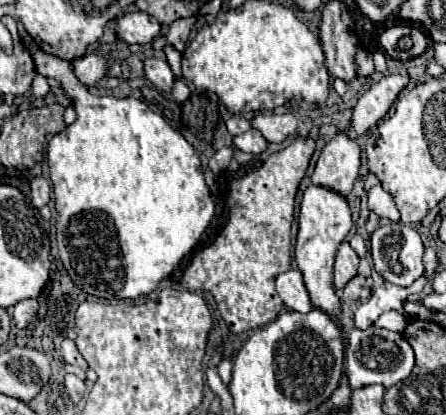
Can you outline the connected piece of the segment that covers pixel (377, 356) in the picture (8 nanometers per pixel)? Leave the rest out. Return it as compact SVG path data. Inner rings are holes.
M375 326L367 330L353 328L347 336L345 364L347 364L349 384L353 390L369 386L369 384L381 384L385 388L391 388L411 374L415 366L415 356L413 356L413 348L403 338L403 334L397 334L385 328L375 328Z

